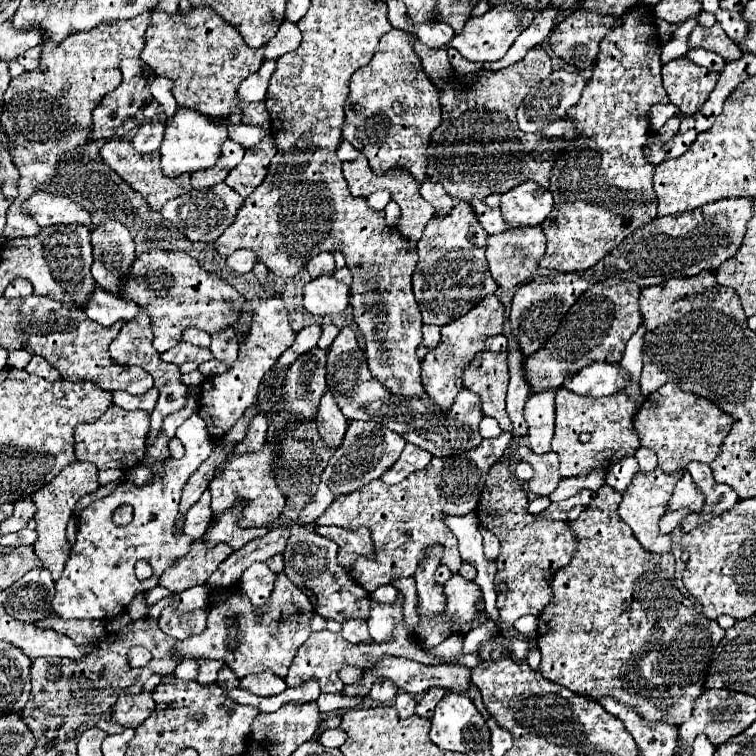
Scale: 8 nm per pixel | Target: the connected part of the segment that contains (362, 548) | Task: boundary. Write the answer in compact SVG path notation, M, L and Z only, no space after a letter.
M317 527L317 533L339 545L337 561L341 567L351 569L357 557L373 557L373 539L369 529L341 529L341 527Z

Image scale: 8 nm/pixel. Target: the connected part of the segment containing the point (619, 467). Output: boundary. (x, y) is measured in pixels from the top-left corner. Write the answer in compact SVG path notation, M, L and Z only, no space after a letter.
M627 457L627 459L623 459L621 463L617 463L617 465L613 465L609 469L605 483L611 485L613 489L617 489L619 493L623 493L629 487L629 481L633 481L637 471L639 471L637 459L635 457Z

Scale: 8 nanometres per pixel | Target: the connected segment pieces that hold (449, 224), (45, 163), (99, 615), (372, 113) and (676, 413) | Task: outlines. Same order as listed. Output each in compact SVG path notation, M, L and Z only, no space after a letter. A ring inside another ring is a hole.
M459 201L445 217L435 215L425 225L423 237L417 243L419 263L413 273L413 293L415 299L419 301L423 323L433 323L433 325L423 325L423 341L417 347L417 355L421 359L427 355L429 349L433 349L439 343L439 327L435 325L445 325L465 315L469 309L473 309L475 303L479 303L485 295L497 289L497 283L493 281L489 265L485 261L487 237L489 235L477 221L469 201Z
M151 13L137 15L127 21L115 21L115 23L105 23L99 25L91 31L85 33L73 33L61 41L61 45L53 45L53 41L43 43L43 53L41 53L41 63L35 71L27 71L13 79L9 83L9 89L5 91L5 105L3 105L3 115L1 115L1 131L9 137L11 141L11 157L13 163L17 165L21 179L19 179L19 197L9 205L7 213L7 225L3 237L15 239L15 237L33 237L41 227L29 213L23 213L23 203L39 189L49 189L55 181L57 167L61 163L61 155L65 153L79 153L91 143L91 129L93 129L93 109L99 105L99 101L115 91L121 85L121 69L119 63L123 57L137 57L141 49L145 47L145 31L149 27Z
M195 411L183 421L177 429L177 439L185 447L185 455L175 461L167 461L165 477L153 479L151 485L137 487L131 481L123 481L111 495L93 501L79 513L79 531L71 555L65 563L61 579L55 581L53 611L63 619L111 619L117 613L123 613L135 593L145 593L153 589L159 581L159 575L173 565L179 557L189 551L193 543L185 533L175 533L173 523L177 519L177 507L181 499L181 489L189 475L211 455L209 433L205 421ZM119 505L131 505L135 515L133 521L125 527L117 527L111 519L113 511ZM145 559L153 567L153 575L145 581L135 577L135 563Z
M391 29L381 37L369 65L351 75L343 139L369 159L375 173L385 173L399 165L409 169L417 181L423 181L427 169L427 145L439 121L441 105L435 85L427 79L419 57L409 45L407 33Z
M667 383L651 393L635 415L635 431L639 433L641 445L657 455L657 465L665 469L665 473L685 469L691 461L711 463L717 457L731 423L733 419L717 405L703 397L683 393L675 383Z

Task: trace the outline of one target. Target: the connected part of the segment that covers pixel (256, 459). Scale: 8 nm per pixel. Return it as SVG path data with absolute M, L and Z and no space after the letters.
M265 445L259 453L245 453L245 455L239 455L239 457L233 457L225 463L223 471L219 477L213 479L213 483L209 485L209 491L211 491L211 509L215 515L223 513L225 509L233 507L235 499L237 497L243 497L247 503L247 507L243 509L243 519L239 519L239 525L241 527L259 527L259 525L267 525L267 523L273 523L281 511L283 511L283 505L285 505L285 497L281 495L281 491L277 489L275 481L273 481L273 473L271 473L271 449Z

